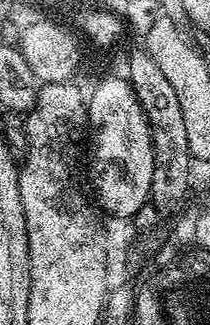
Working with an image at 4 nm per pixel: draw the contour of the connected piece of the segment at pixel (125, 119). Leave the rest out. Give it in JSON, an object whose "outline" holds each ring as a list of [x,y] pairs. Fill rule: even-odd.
{"outline":[[[111,75],[105,80],[104,85],[100,85],[100,89],[98,89],[96,97],[94,97],[94,103],[92,103],[92,123],[94,123],[94,135],[96,135],[94,147],[96,149],[106,147],[106,151],[112,149],[112,155],[116,157],[112,161],[120,161],[122,163],[122,171],[128,173],[128,177],[144,179],[140,189],[150,191],[151,179],[154,174],[154,144],[151,143],[151,129],[146,118],[145,106],[141,105],[134,90],[136,90],[135,86],[129,83],[127,78],[122,75],[121,77]]]}

